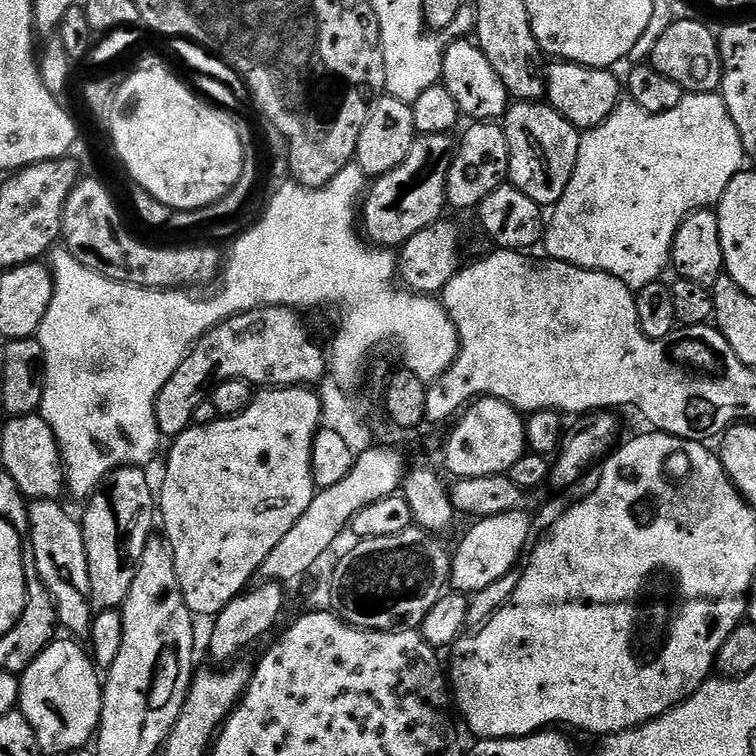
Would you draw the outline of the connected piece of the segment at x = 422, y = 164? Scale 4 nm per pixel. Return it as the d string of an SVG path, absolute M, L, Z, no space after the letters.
M449 133L417 135L402 166L371 181L362 200L362 232L373 245L392 250L402 246L418 230L437 223L446 209L446 178L452 165L454 140Z

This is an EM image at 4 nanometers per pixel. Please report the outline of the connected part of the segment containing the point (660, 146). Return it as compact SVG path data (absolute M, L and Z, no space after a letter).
M685 93L682 102L674 110L666 110L666 114L650 114L633 100L621 99L606 122L581 135L578 162L558 205L559 255L579 268L610 274L633 290L657 283L672 263L672 243L678 226L690 213L719 205L726 186L745 164L738 126L734 126L734 118L730 118L719 93Z

